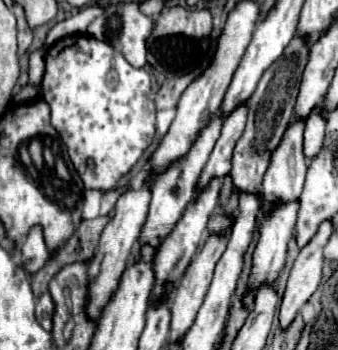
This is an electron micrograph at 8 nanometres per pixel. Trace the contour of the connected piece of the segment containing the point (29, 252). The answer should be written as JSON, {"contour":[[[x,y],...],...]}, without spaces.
{"contour":[[[39,226],[31,228],[25,244],[21,246],[21,266],[25,272],[29,274],[35,274],[39,268],[45,266],[45,262],[49,260],[49,250],[45,246],[45,240],[43,240],[43,232]]]}

